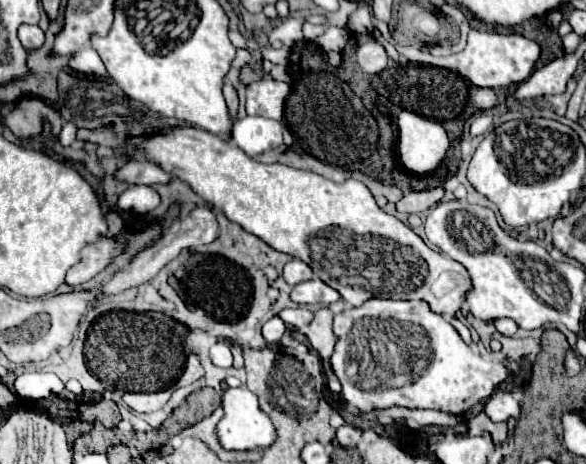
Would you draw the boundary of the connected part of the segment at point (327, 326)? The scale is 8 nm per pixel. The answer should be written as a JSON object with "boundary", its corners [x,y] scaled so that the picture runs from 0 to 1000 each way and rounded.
{"boundary":[[[556,662],[543,666],[536,675],[532,696],[522,709],[522,726],[526,726],[529,744],[546,761],[556,804],[563,800],[561,772],[567,765],[567,756],[570,756],[570,744],[573,744],[573,722],[567,713],[567,683],[570,679],[567,679],[563,666],[556,666]]]}

